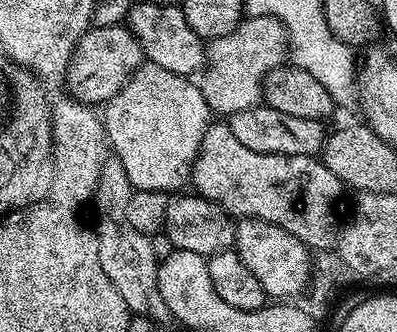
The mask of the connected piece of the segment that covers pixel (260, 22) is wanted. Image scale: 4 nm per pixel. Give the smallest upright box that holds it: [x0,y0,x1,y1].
[199,16,290,118]

